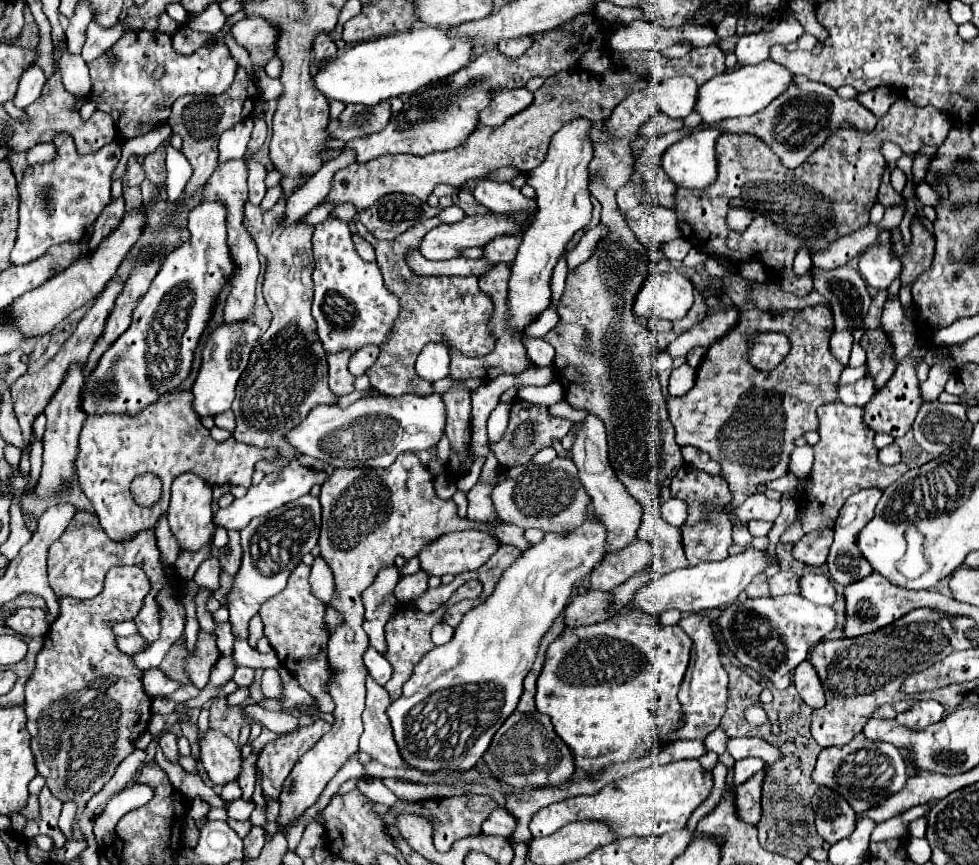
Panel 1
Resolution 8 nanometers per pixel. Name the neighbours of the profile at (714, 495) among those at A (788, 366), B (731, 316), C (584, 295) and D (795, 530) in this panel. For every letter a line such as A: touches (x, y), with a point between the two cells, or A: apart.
A: touches (729, 500)
B: apart
C: touches (683, 547)
D: apart

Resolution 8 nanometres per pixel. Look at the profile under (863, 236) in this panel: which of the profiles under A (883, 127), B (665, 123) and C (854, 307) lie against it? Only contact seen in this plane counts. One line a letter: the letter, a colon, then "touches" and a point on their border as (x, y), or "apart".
A: touches (839, 237)
B: apart
C: touches (830, 269)

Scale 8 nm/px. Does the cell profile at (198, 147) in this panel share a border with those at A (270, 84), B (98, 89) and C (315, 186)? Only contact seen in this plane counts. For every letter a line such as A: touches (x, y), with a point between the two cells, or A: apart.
A: touches (256, 86)
B: touches (202, 94)
C: apart

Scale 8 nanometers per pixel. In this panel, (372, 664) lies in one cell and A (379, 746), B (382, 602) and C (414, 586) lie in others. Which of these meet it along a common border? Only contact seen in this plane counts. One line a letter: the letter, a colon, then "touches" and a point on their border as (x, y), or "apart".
A: touches (375, 681)
B: touches (375, 649)
C: touches (391, 667)

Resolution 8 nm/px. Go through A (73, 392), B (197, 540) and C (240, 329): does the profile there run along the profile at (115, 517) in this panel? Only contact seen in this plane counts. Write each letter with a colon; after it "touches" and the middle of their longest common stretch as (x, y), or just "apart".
A: touches (78, 441)
B: touches (178, 477)
C: touches (193, 404)

